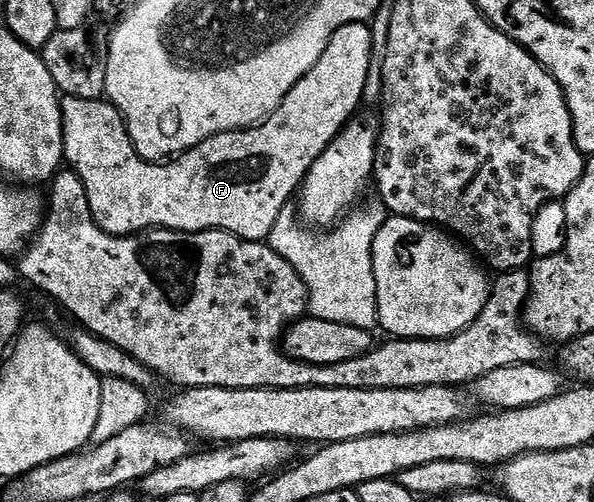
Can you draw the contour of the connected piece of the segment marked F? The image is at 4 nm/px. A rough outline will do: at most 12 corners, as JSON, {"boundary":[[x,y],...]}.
{"boundary":[[372,28],[334,32],[259,126],[147,162],[65,97],[64,157],[111,234],[264,242],[353,121]]}

